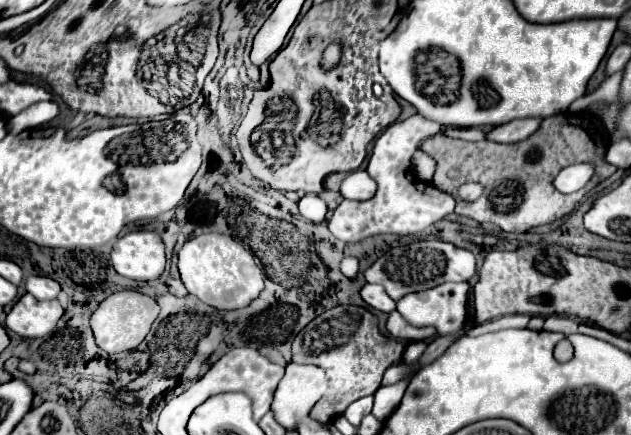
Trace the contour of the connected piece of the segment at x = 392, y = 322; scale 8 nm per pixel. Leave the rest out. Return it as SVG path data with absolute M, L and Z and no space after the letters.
M395 310L389 313L387 323L387 331L391 337L395 339L405 339L405 341L423 341L423 339L429 339L429 335L436 333L435 329L431 327L413 327L409 325L400 313Z

